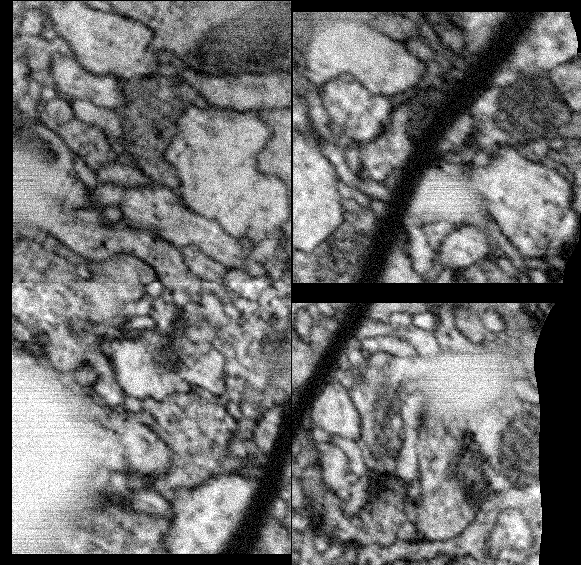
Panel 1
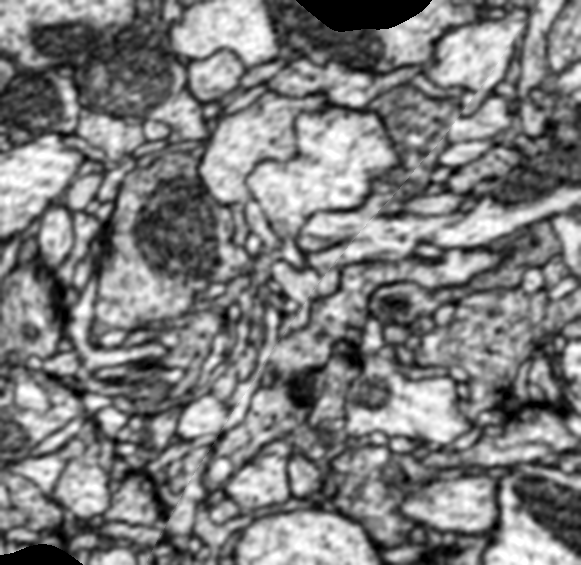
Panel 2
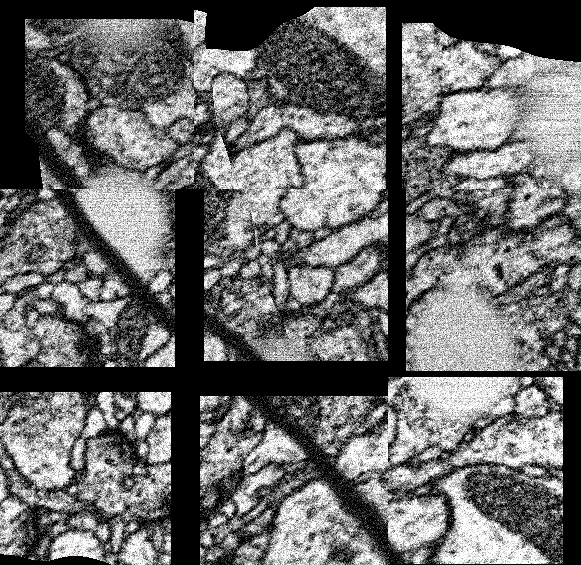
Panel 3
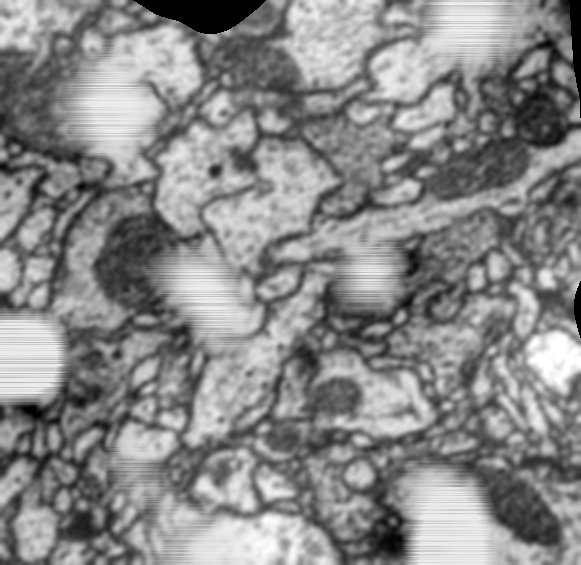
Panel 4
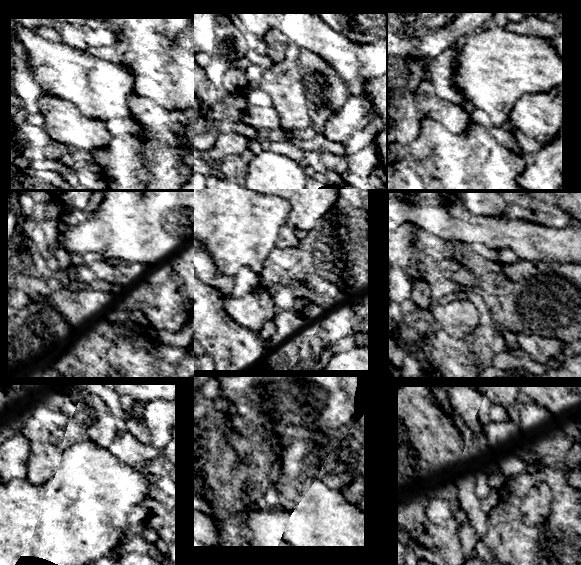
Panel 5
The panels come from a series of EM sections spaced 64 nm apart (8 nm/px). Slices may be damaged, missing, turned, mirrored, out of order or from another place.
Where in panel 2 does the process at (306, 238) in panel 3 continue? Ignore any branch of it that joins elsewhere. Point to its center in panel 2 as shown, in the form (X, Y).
(257, 222)

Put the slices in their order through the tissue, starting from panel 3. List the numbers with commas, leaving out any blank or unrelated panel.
3, 1, 2, 4, 5

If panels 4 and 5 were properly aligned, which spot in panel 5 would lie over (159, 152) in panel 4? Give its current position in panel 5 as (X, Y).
(521, 160)

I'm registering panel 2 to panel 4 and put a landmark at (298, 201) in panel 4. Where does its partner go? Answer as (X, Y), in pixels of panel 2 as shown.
(357, 182)

